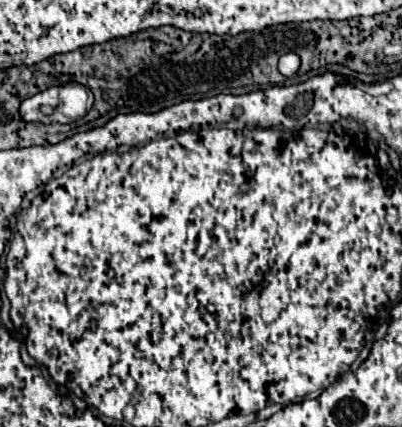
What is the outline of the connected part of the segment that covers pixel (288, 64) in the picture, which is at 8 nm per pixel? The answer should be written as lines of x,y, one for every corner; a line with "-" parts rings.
294,52
284,54
284,56
280,58
280,62
278,62
278,70
280,70
284,76
296,74
298,68
300,68
300,58
298,58

